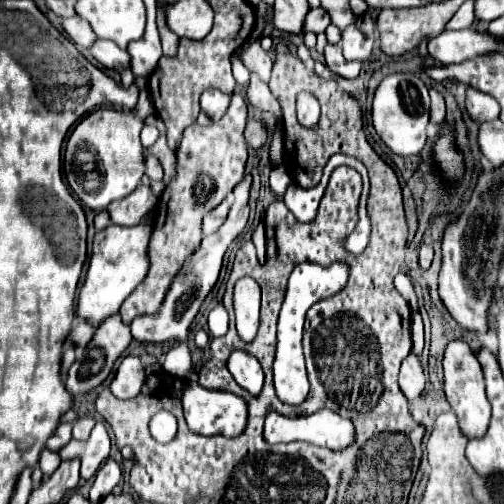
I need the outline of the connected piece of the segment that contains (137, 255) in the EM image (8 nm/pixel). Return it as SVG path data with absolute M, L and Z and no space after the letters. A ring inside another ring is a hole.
M141 223L135 227L119 227L107 225L103 231L93 237L93 251L89 259L89 271L85 275L83 287L79 291L75 315L89 321L93 327L99 327L107 317L115 315L121 303L129 297L129 293L141 283L147 275L149 259L147 259L147 243L151 237L151 223Z

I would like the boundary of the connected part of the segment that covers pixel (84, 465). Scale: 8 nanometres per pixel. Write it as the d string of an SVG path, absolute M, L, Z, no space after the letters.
M96 422L89 441L79 443L75 439L71 439L65 447L61 447L59 451L61 459L73 459L79 457L81 459L80 476L83 479L91 479L97 469L101 467L101 463L105 461L105 457L109 455L109 435L103 422Z

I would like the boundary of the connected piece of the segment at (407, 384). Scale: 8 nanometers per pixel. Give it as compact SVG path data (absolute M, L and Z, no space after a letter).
M409 355L403 363L401 363L401 373L399 373L399 387L403 391L403 395L413 401L417 399L423 389L425 389L425 373L423 373L423 367L419 363L419 357L417 355Z

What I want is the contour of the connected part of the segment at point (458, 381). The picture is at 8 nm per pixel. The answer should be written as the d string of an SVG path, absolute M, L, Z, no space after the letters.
M451 341L445 349L443 357L443 373L445 373L445 395L447 401L453 409L453 413L459 419L461 433L467 439L481 439L489 427L489 417L491 417L491 405L485 397L485 381L483 381L483 371L479 361L475 359L473 349L465 341Z

